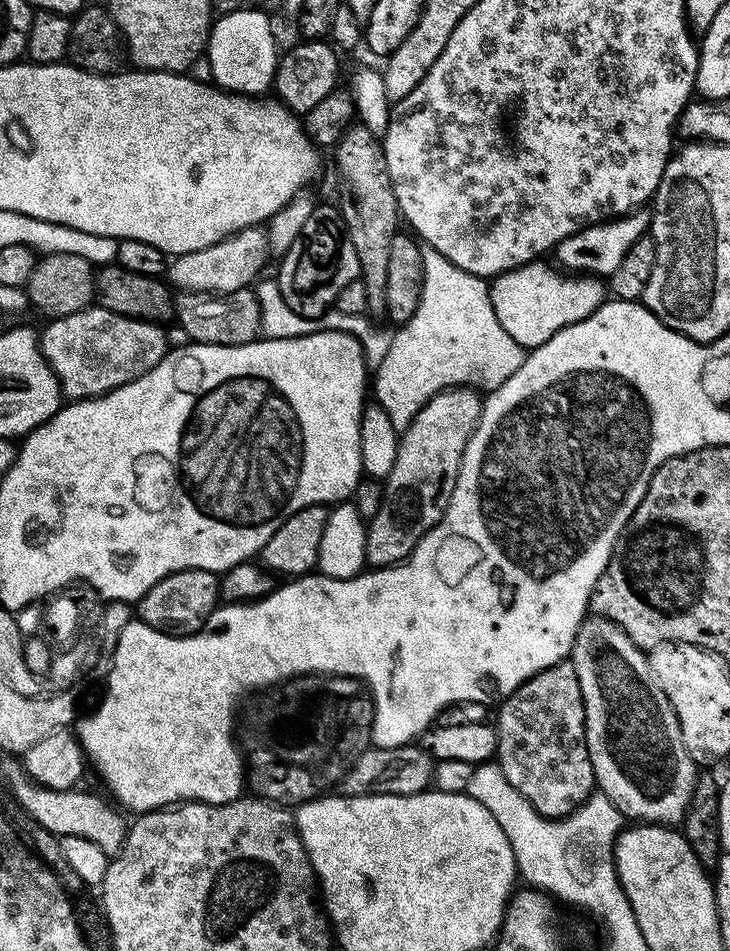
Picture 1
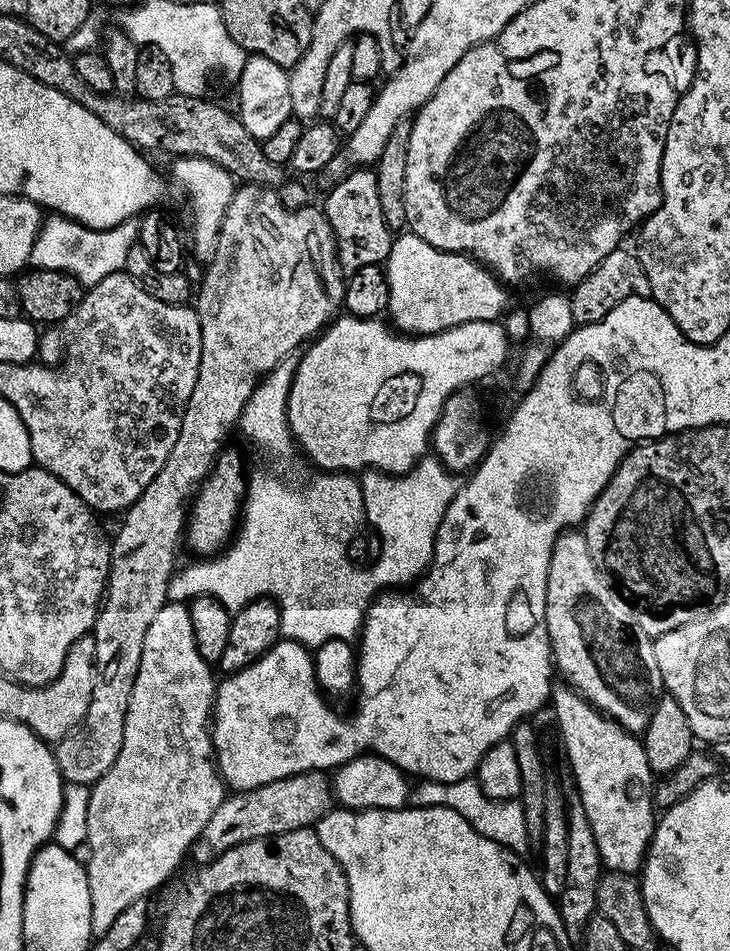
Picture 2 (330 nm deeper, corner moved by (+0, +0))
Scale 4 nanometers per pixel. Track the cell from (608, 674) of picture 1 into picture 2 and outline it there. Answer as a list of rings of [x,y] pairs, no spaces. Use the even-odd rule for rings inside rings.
[[[583,531],[565,532],[554,546],[546,582],[544,621],[548,638],[552,641],[552,658],[559,675],[561,672],[564,675],[561,677],[567,683],[615,724],[620,724],[627,732],[642,734],[654,714],[654,706],[664,692],[662,674],[658,674],[658,662],[654,658],[653,637],[642,630],[638,618],[634,618],[632,605],[617,591],[613,581],[590,554],[590,546]]]

